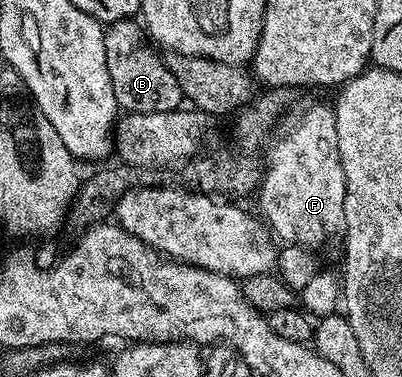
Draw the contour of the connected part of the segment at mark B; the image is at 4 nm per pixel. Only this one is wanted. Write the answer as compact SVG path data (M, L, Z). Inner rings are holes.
M137 19L117 20L105 29L104 58L108 78L112 80L112 94L116 98L119 109L123 113L139 112L140 114L160 114L161 112L176 112L183 107L184 97L180 90L180 82L172 78L165 59L160 55L159 49L148 42L148 33Z

